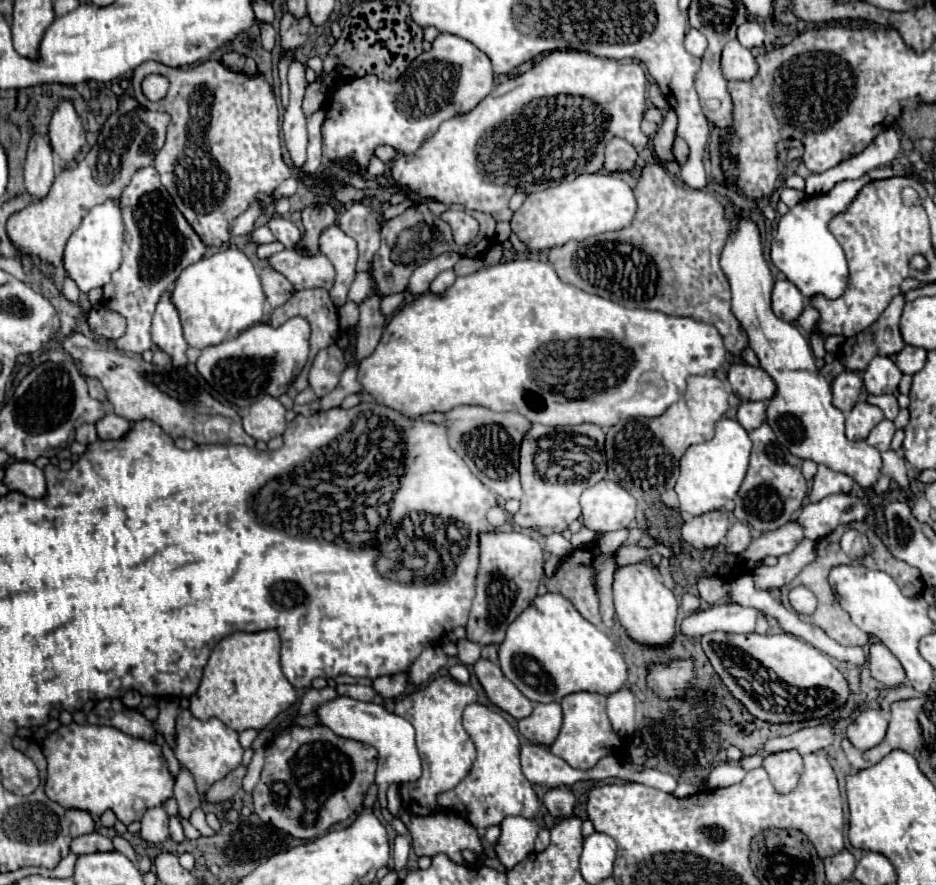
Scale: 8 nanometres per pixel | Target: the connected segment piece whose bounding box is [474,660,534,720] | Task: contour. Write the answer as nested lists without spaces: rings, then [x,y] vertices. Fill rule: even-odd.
[[[478,660],[474,664],[474,672],[492,704],[502,708],[516,720],[530,716],[534,704],[504,676],[500,664],[490,660]]]

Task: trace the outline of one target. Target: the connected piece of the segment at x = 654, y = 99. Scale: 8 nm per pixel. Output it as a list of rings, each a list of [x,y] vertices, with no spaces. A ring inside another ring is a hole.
[[[650,84],[650,88],[648,88],[648,98],[650,98],[650,102],[658,108],[658,110],[662,110],[662,112],[666,112],[668,108],[670,108],[670,104],[666,102],[666,98],[662,96],[662,92],[660,92],[660,88],[658,88],[658,84]]]

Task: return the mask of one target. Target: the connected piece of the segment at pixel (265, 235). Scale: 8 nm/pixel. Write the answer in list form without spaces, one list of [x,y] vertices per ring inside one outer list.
[[[258,226],[258,228],[254,228],[252,232],[250,232],[250,238],[252,238],[252,242],[254,244],[268,244],[268,242],[274,242],[276,238],[272,236],[272,232],[266,228],[266,226]]]

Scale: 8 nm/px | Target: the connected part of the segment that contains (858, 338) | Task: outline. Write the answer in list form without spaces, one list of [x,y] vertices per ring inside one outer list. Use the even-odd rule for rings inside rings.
[[[902,294],[896,296],[884,314],[864,332],[854,334],[844,340],[838,350],[838,360],[848,370],[862,372],[874,356],[892,356],[904,348],[904,340],[900,336],[900,314],[904,308]]]

